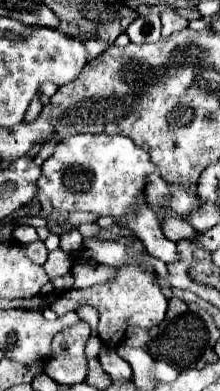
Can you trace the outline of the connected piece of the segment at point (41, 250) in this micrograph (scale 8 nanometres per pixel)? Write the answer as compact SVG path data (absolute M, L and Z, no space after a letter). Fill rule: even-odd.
M33 242L33 244L21 244L21 248L27 252L29 260L35 262L35 264L45 264L47 260L47 248L43 242Z

